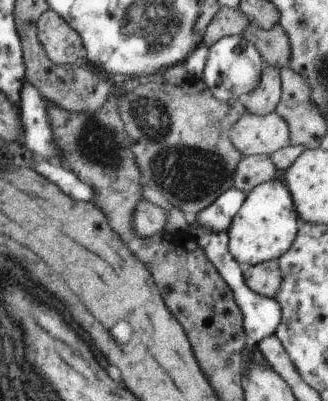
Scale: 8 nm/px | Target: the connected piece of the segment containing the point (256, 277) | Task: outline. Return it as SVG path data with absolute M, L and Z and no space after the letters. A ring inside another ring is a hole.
M275 260L244 266L242 269L244 284L249 290L265 297L276 296L277 288L280 288L283 277Z

